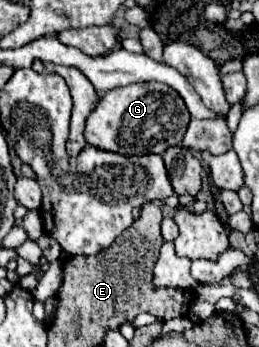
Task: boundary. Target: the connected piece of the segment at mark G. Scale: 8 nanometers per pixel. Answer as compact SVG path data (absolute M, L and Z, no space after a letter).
M133 83L107 91L85 123L85 141L91 147L119 153L119 155L143 155L163 153L165 149L183 141L189 125L189 111L179 95L165 83Z

